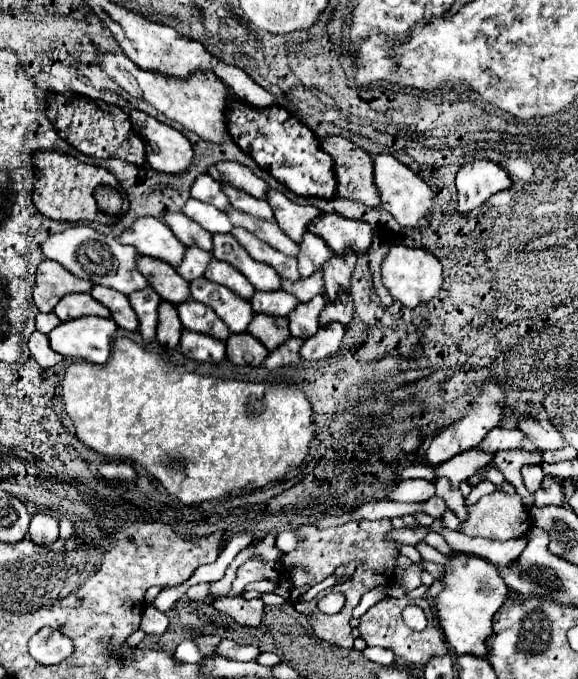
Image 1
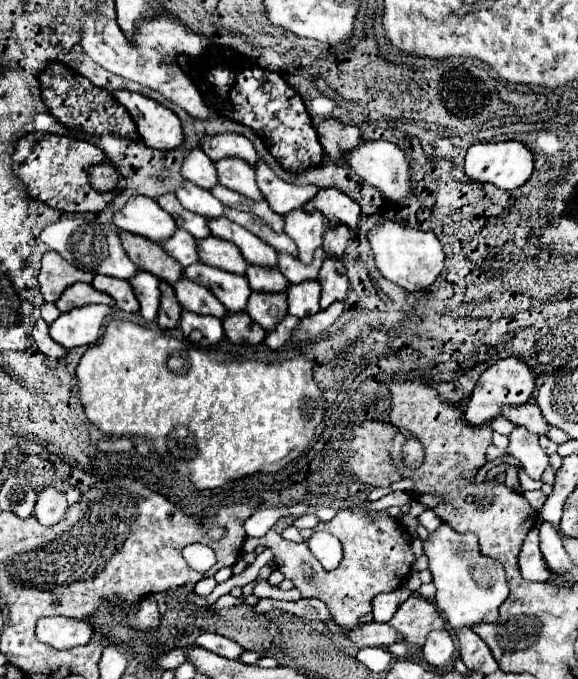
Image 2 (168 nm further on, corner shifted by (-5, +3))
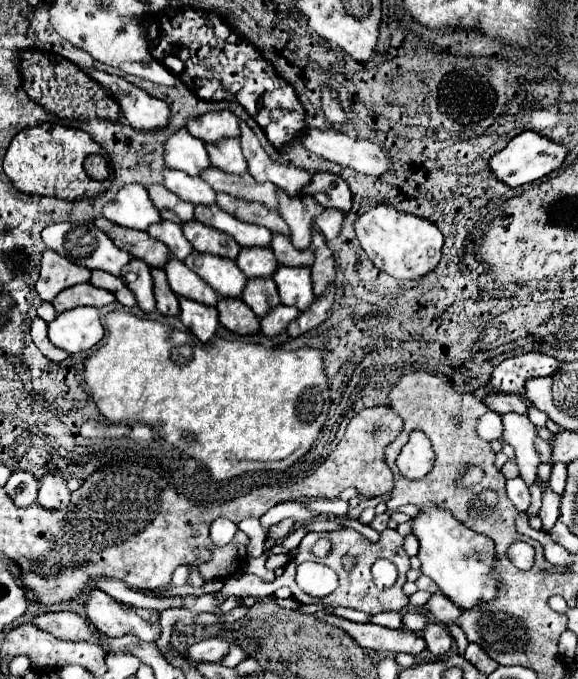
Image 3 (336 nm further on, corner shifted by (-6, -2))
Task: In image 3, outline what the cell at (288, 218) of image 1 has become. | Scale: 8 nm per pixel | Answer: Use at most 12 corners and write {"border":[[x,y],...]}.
{"border":[[240,121],[240,145],[256,181],[298,195],[312,173],[278,163]]}

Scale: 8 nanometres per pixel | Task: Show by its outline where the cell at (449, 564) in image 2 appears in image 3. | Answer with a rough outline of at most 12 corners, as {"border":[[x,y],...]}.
{"border":[[434,503],[412,519],[422,573],[454,605],[496,597],[494,541]]}

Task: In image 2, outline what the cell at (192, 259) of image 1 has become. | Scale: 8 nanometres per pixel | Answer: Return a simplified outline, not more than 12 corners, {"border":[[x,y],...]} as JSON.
{"border":[[177,230],[165,248],[183,268],[199,260],[197,242]]}

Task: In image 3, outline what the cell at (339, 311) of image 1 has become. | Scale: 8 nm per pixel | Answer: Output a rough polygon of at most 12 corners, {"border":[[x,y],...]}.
{"border":[[312,231],[312,285],[320,297],[334,281],[334,257],[324,235]]}

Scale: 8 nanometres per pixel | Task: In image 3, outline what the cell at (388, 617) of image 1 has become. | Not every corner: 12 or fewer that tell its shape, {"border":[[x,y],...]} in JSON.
{"border":[[406,613],[404,627],[420,633],[428,623],[424,613]]}

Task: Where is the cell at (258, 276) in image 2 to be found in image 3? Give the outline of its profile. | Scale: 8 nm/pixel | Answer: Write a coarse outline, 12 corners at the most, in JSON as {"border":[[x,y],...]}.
{"border":[[270,247],[240,251],[236,265],[248,279],[272,277]]}

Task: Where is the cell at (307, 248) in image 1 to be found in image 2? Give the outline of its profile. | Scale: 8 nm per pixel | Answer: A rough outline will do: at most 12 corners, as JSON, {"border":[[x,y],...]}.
{"border":[[293,210],[285,232],[299,248],[299,260],[311,262],[327,230],[321,212]]}

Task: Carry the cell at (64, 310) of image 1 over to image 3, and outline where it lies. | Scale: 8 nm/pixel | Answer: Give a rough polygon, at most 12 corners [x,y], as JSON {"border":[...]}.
{"border":[[90,283],[62,291],[52,305],[58,313],[78,305],[104,307],[114,301]]}

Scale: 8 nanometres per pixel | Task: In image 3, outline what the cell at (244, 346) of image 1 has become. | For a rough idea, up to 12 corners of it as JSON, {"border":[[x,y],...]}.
{"border":[[218,299],[220,323],[238,335],[260,331],[242,299]]}

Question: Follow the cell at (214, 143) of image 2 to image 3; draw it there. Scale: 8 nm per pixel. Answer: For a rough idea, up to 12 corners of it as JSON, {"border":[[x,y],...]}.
{"border":[[232,111],[186,119],[186,129],[202,141],[238,137]]}

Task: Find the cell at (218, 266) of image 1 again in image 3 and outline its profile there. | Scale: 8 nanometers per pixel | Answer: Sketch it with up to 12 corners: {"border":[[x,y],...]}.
{"border":[[184,223],[186,239],[200,253],[238,257],[238,243],[214,227]]}

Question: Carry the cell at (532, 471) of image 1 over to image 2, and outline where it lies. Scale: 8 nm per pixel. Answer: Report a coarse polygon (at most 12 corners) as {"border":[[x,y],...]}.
{"border":[[521,426],[509,434],[507,452],[533,480],[549,464],[537,436]]}

